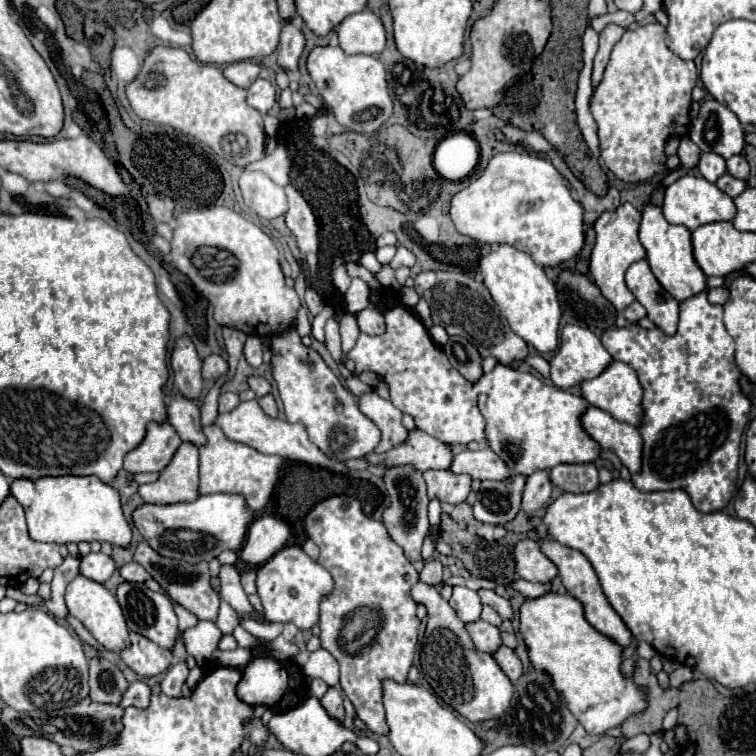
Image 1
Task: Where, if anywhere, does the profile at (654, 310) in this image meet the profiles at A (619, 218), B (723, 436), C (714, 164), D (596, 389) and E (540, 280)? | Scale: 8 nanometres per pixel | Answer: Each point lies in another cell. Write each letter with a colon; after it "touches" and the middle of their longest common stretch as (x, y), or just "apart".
A: touches (625, 281)
B: touches (677, 324)
C: apart
D: apart
E: apart

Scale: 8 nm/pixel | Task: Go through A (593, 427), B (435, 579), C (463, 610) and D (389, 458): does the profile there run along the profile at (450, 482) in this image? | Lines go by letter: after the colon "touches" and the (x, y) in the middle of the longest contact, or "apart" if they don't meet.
A: apart
B: apart
C: apart
D: touches (435, 469)

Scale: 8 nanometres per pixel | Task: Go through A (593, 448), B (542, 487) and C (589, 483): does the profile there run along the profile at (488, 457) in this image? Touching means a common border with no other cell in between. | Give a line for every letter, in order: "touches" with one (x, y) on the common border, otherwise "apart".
A: touches (499, 456)
B: apart
C: apart

